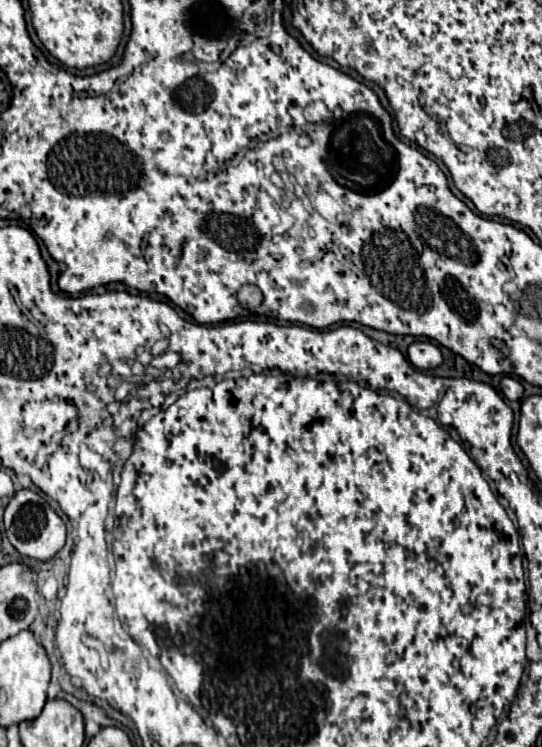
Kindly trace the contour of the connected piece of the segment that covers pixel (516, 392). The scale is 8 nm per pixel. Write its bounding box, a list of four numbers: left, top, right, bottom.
[499,377,523,401]

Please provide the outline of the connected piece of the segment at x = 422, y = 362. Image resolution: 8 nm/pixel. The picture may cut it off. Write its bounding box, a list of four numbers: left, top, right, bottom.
[407,341,443,369]

